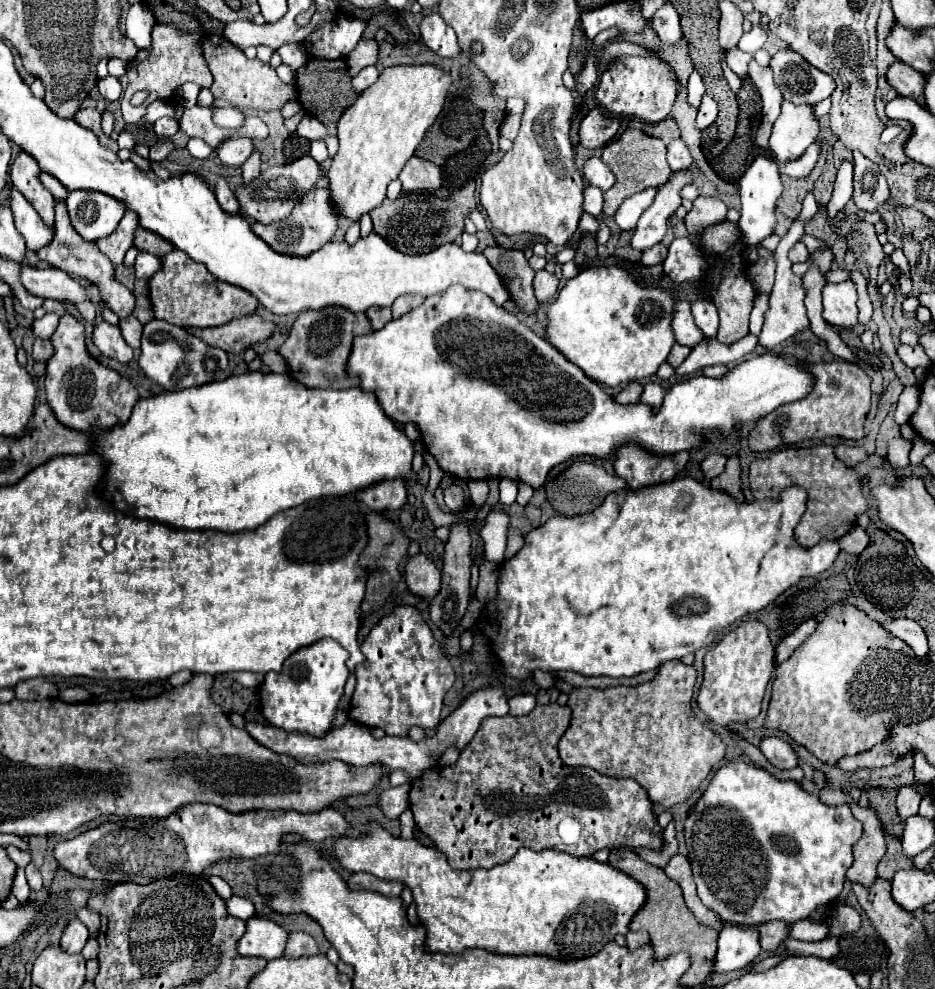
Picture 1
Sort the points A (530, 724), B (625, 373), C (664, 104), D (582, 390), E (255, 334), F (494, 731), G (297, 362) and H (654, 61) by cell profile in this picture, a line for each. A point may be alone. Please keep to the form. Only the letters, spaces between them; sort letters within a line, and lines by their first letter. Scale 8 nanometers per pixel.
A F
B
C H
D
E
G

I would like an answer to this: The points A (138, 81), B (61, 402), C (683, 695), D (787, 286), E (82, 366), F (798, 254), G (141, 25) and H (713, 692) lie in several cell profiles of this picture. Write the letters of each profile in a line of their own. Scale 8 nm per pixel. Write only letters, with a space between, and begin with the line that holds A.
A
B E
C
D
F
G
H

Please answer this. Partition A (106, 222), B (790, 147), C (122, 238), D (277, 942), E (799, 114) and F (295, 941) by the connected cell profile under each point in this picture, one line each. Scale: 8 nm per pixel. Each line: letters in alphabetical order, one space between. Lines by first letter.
A
B E
C
D
F

